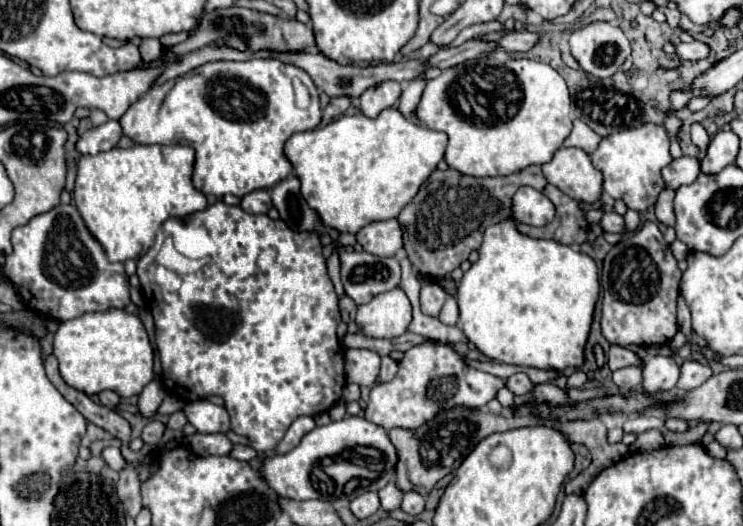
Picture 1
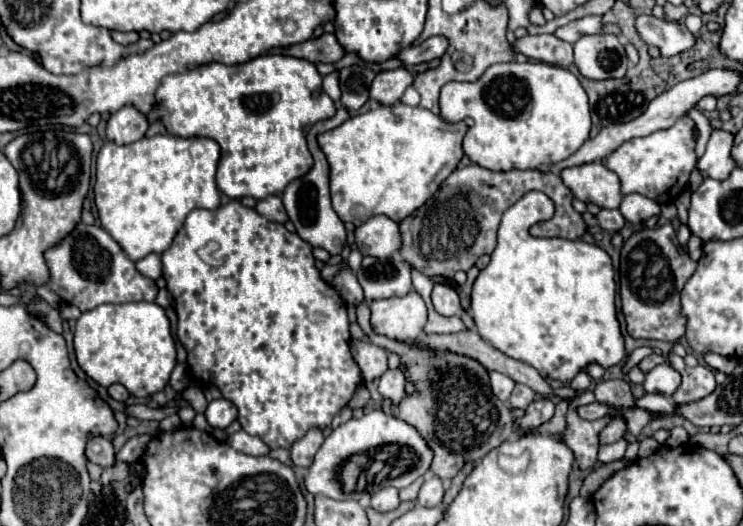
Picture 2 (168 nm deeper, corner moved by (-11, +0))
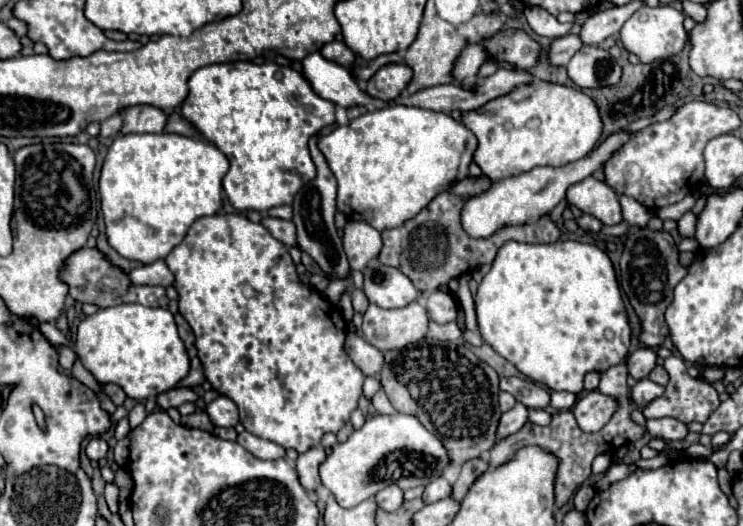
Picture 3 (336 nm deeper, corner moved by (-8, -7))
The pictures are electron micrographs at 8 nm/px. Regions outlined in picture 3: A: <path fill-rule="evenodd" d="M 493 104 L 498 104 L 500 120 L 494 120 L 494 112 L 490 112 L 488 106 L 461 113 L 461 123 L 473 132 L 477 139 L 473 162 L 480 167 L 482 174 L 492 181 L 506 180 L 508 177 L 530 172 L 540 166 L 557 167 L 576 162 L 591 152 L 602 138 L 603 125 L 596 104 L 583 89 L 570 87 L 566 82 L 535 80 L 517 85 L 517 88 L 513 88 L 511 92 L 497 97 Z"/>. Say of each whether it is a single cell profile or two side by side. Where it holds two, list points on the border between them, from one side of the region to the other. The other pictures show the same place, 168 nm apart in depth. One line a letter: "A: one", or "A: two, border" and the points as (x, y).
A: one

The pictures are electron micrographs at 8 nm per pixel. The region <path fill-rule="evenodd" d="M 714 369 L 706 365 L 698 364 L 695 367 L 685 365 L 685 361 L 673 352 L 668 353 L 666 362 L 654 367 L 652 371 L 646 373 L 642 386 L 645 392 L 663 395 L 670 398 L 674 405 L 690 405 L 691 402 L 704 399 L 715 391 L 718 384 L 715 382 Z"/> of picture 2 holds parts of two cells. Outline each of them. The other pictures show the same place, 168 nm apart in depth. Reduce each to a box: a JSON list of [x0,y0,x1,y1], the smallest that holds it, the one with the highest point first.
[[666,352,718,406],[642,362,681,399]]

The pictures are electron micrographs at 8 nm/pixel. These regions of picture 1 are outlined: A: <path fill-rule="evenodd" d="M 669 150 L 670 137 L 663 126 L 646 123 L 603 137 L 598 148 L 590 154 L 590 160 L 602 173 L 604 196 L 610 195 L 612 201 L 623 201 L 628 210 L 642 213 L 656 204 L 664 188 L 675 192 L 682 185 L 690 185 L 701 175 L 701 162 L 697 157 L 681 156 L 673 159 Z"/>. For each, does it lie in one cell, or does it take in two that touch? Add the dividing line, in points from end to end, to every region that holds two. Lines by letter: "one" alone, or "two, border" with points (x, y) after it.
A: two, border (673, 159), (660, 172), (665, 187)

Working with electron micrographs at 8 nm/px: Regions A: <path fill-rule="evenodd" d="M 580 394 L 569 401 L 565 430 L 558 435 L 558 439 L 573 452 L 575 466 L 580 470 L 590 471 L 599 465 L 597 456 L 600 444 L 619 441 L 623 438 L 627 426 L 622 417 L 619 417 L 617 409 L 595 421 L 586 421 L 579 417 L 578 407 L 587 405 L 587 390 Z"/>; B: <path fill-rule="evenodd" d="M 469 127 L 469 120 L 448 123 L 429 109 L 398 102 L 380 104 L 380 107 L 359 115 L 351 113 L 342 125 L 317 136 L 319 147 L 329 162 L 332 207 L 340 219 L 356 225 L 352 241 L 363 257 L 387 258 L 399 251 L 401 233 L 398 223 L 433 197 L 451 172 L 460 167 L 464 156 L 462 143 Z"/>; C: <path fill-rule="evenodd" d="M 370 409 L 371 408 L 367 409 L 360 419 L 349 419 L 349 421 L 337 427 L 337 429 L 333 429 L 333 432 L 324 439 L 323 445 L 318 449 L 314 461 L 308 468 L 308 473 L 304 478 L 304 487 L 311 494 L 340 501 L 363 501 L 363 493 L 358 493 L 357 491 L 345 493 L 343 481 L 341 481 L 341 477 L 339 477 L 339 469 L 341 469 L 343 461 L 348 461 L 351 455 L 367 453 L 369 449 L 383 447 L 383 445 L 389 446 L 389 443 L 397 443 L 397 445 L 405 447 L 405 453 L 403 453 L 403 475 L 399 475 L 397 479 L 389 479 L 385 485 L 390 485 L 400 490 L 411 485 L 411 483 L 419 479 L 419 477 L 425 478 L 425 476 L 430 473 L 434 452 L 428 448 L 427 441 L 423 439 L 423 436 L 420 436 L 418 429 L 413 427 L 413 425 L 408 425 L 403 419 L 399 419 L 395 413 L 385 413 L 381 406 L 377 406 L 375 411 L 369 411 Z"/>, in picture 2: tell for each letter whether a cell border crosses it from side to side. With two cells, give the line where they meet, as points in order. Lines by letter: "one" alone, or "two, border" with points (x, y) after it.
A: two, border (618, 417), (611, 420), (600, 431), (598, 435), (600, 443)
B: two, border (397, 223), (388, 216), (377, 214), (356, 226)
C: one

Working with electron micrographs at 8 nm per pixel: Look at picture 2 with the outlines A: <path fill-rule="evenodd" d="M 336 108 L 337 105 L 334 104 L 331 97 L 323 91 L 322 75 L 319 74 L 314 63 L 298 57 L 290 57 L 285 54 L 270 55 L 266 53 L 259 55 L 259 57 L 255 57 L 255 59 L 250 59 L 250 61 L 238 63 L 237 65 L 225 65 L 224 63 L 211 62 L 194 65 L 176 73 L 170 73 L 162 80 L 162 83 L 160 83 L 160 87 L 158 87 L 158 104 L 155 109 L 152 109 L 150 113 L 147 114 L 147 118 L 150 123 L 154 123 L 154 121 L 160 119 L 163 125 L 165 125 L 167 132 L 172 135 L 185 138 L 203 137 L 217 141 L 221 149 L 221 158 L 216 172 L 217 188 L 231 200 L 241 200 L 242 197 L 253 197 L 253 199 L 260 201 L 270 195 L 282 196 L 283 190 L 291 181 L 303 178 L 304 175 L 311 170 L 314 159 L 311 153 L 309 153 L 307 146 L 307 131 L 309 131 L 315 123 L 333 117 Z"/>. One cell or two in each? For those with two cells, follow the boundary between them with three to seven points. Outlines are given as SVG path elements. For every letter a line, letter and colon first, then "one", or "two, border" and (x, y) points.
A: one

